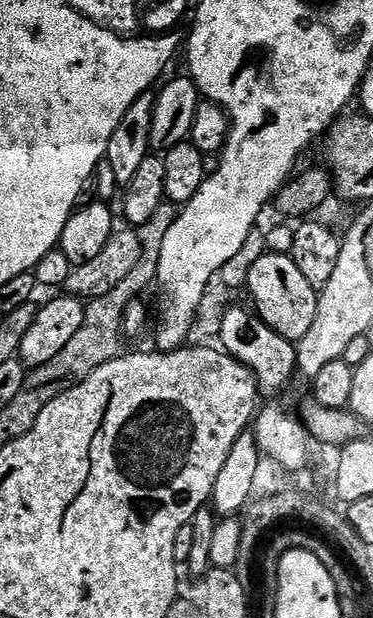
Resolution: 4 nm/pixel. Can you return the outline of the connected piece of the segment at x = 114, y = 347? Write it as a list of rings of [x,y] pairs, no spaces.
[[[165,201],[162,202],[156,213],[153,213],[152,219],[147,224],[137,228],[139,241],[142,242],[142,256],[133,266],[132,273],[128,274],[128,277],[121,281],[120,285],[112,289],[110,293],[103,296],[96,295],[86,303],[84,325],[80,325],[78,332],[72,336],[72,341],[68,341],[68,345],[64,345],[64,349],[60,349],[60,353],[56,353],[53,369],[49,366],[36,367],[27,374],[22,386],[23,396],[35,395],[40,401],[39,404],[48,404],[56,396],[65,393],[69,387],[77,387],[88,376],[97,375],[98,370],[106,366],[108,361],[119,358],[120,352],[123,350],[121,347],[122,339],[124,340],[123,319],[125,311],[131,302],[142,295],[140,294],[141,291],[149,283],[151,286],[157,280],[160,249],[164,245],[164,237],[168,233],[168,229],[172,229],[172,225],[178,220],[179,214],[179,208],[175,204]]]

